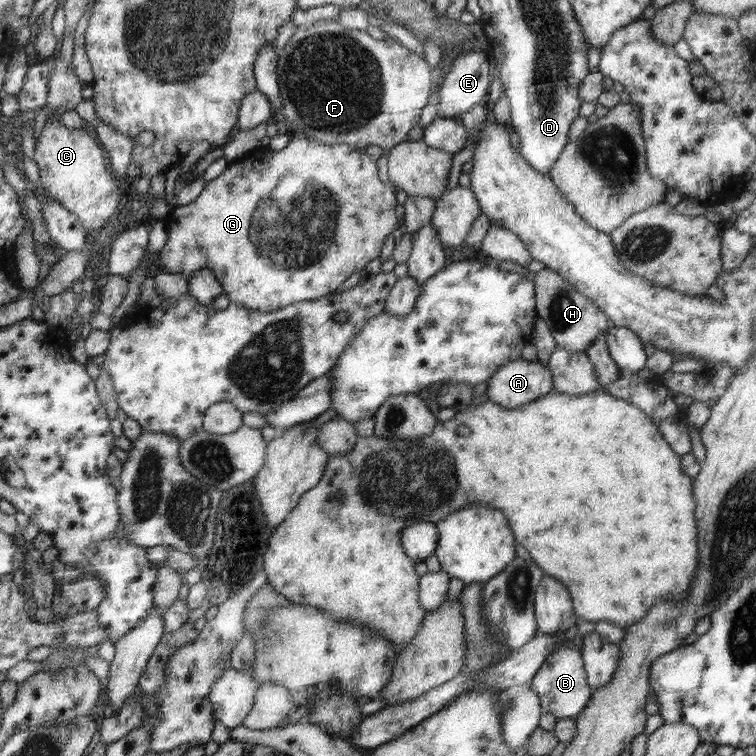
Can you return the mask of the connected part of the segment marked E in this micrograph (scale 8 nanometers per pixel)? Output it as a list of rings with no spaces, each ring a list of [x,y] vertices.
[[[474,52],[462,54],[452,63],[452,69],[446,75],[440,87],[440,101],[438,102],[438,117],[456,118],[466,114],[476,104],[487,100],[492,81],[492,61],[486,53]]]

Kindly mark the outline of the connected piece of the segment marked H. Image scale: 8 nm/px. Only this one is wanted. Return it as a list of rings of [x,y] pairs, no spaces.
[[[550,268],[544,269],[536,274],[533,282],[536,286],[536,312],[547,322],[557,346],[586,353],[586,350],[594,344],[594,340],[613,325],[612,320],[584,294],[580,294],[570,282],[562,279],[562,276]]]

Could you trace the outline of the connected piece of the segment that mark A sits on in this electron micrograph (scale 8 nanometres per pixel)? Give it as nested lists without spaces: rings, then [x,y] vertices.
[[[518,359],[502,368],[488,380],[486,394],[490,401],[506,409],[518,409],[551,393],[555,388],[551,367],[538,359]]]

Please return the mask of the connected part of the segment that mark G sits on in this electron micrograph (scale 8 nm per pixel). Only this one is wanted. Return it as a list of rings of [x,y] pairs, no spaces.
[[[291,134],[289,144],[282,150],[272,151],[266,146],[256,148],[248,156],[229,164],[220,176],[205,183],[205,187],[194,202],[186,206],[174,206],[165,219],[168,229],[167,242],[164,248],[160,250],[160,262],[164,272],[180,274],[187,279],[200,270],[208,269],[214,272],[216,279],[220,281],[220,286],[223,288],[223,292],[227,294],[230,302],[238,303],[250,310],[274,312],[294,305],[296,302],[318,300],[322,296],[327,297],[350,274],[361,272],[370,260],[374,260],[380,254],[386,236],[394,230],[394,226],[396,226],[394,208],[396,208],[396,194],[392,192],[390,186],[386,186],[378,178],[376,160],[372,160],[365,150],[357,149],[345,143],[324,145],[312,138],[300,138],[299,134],[298,136]]]

